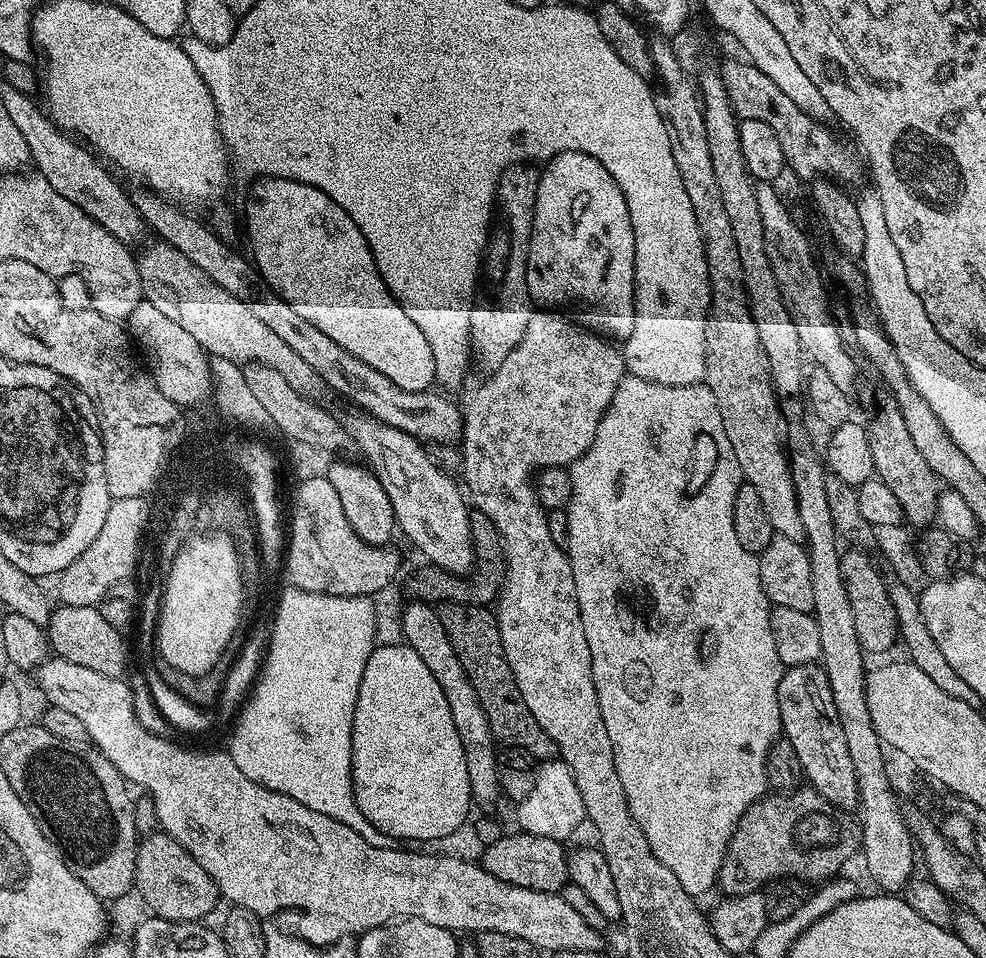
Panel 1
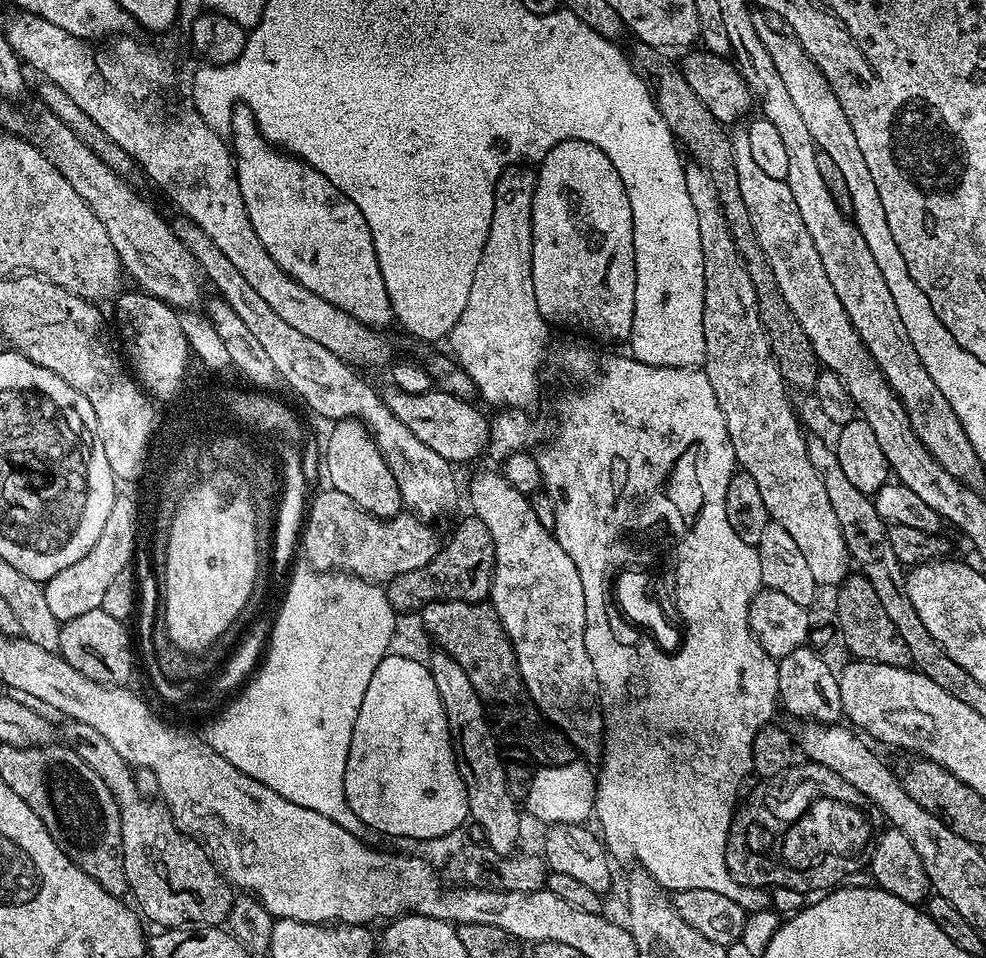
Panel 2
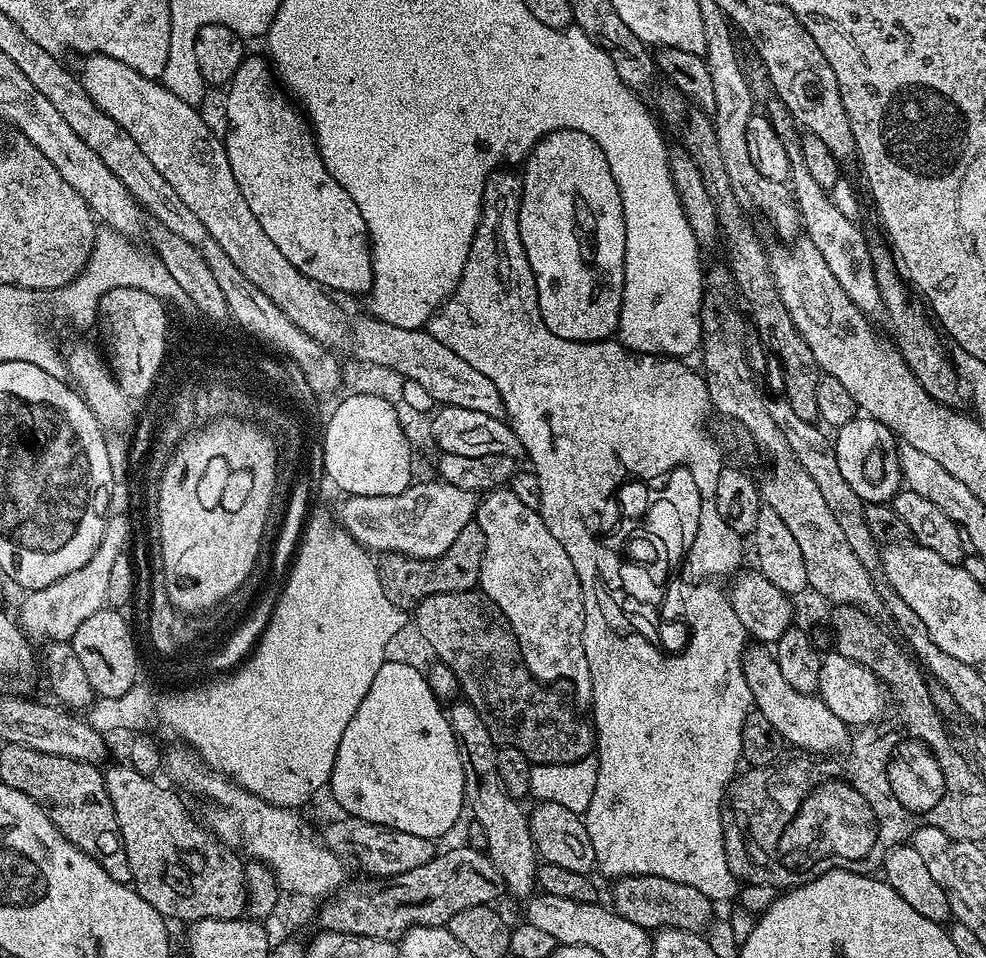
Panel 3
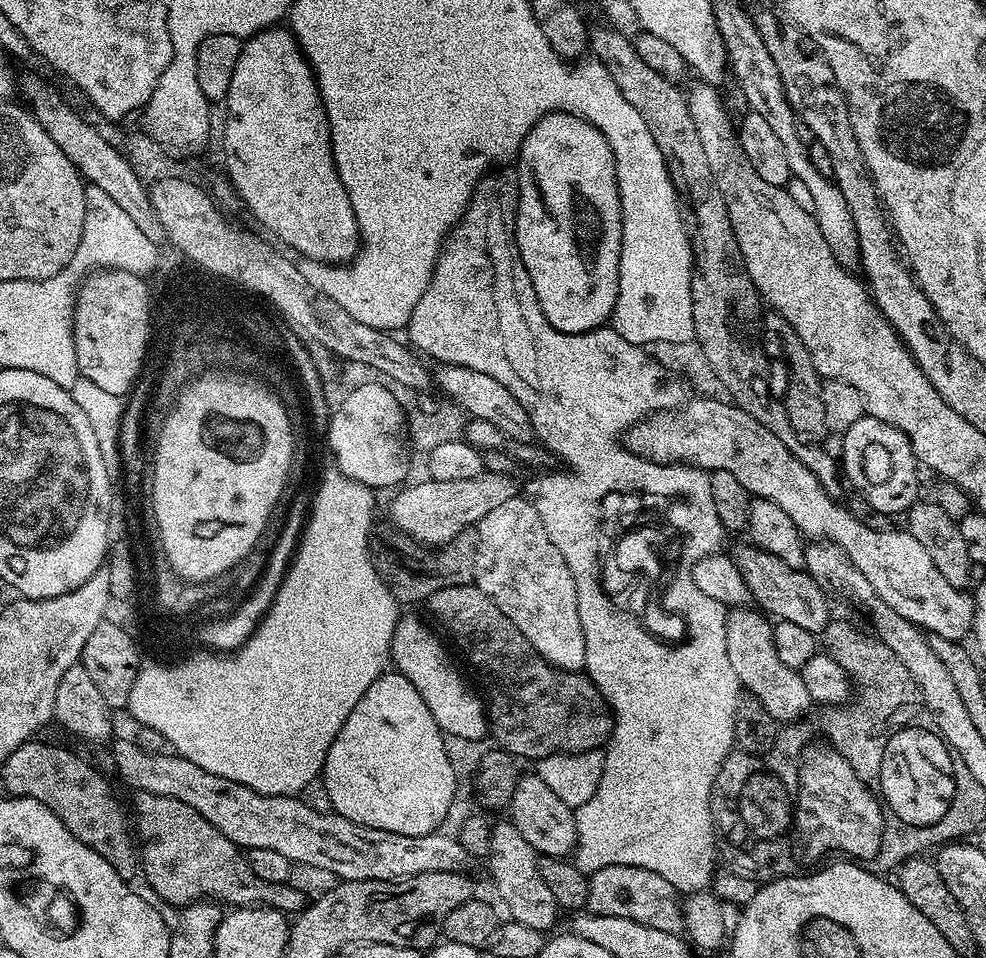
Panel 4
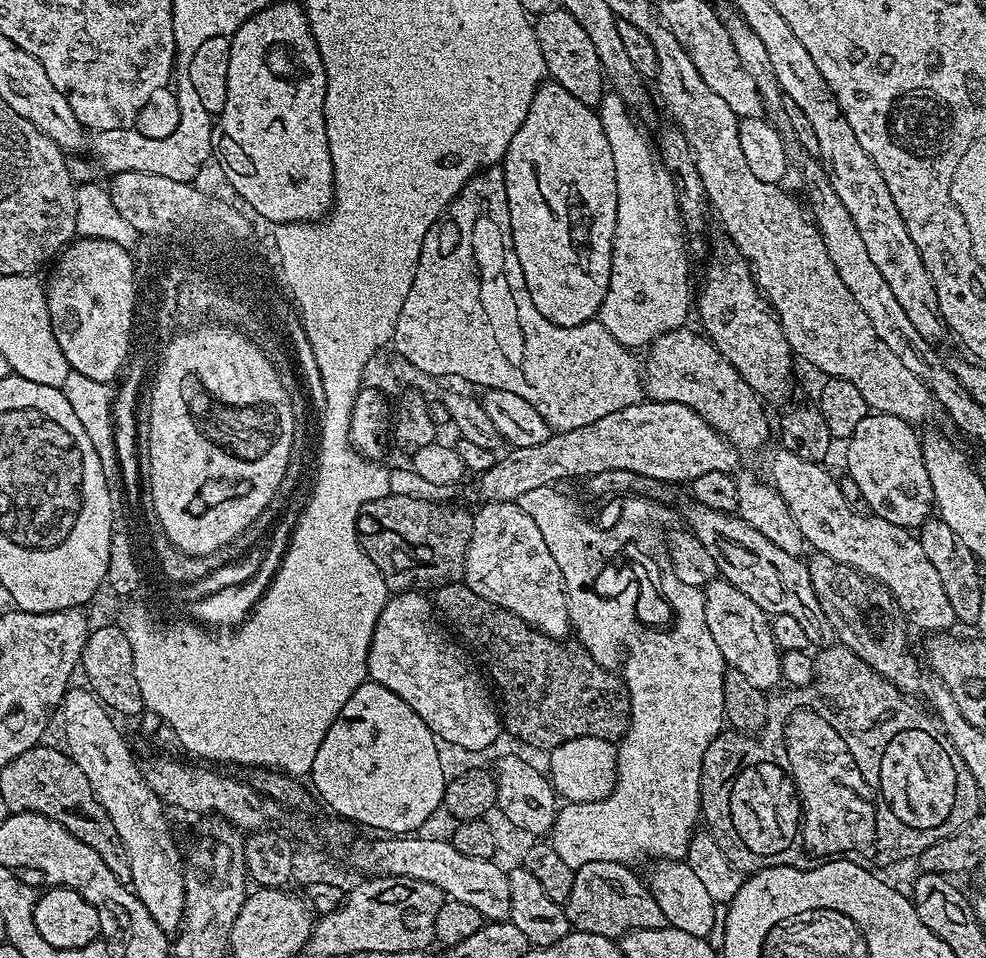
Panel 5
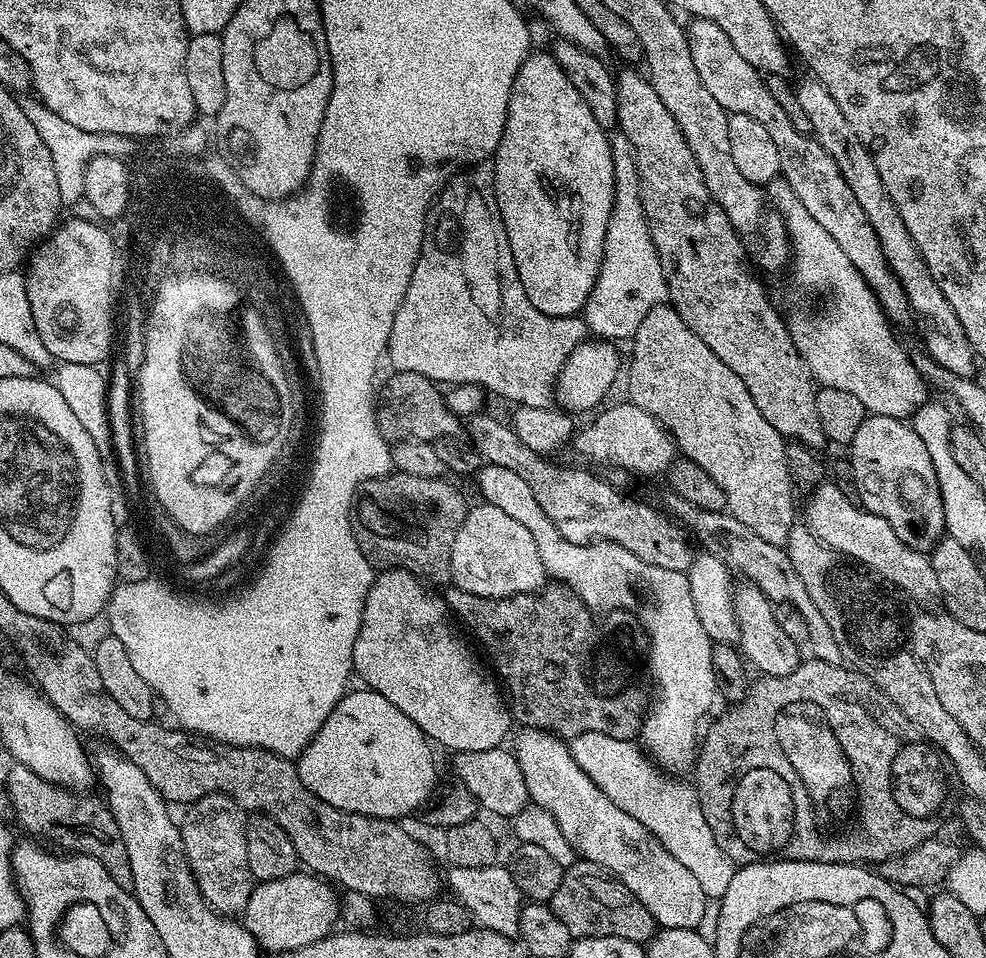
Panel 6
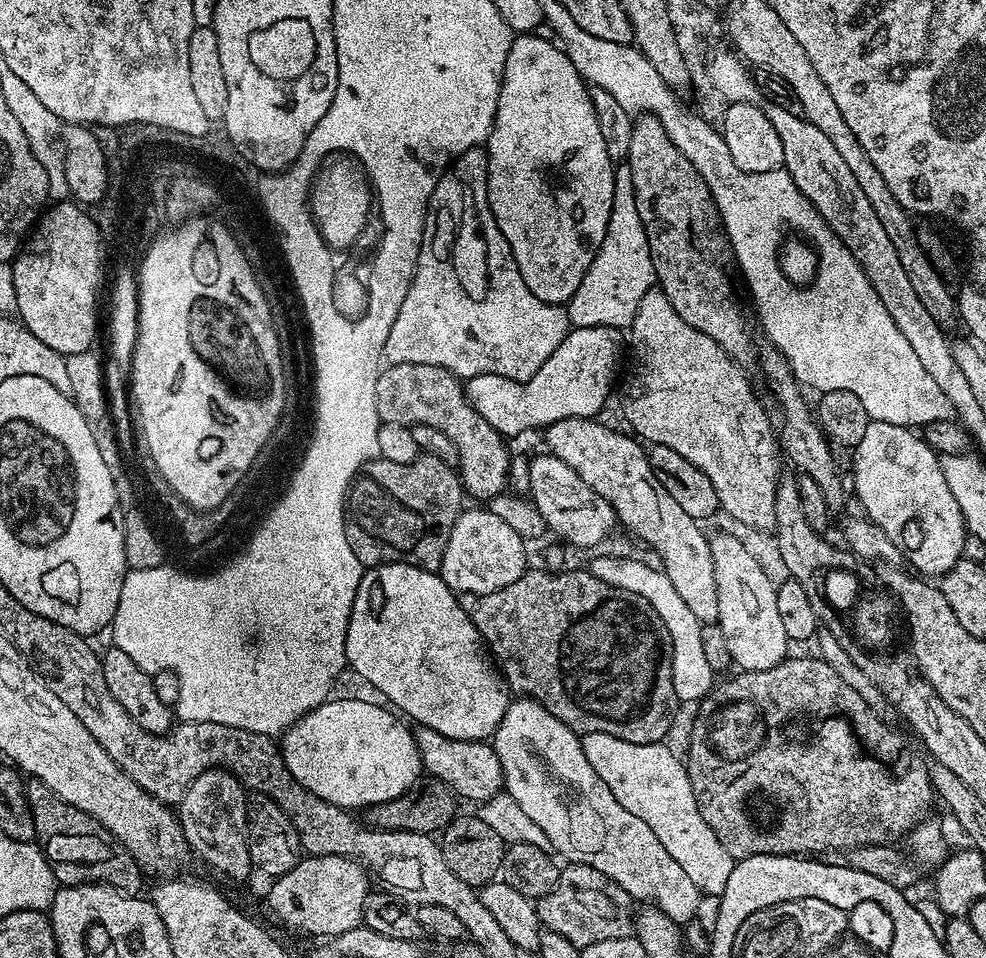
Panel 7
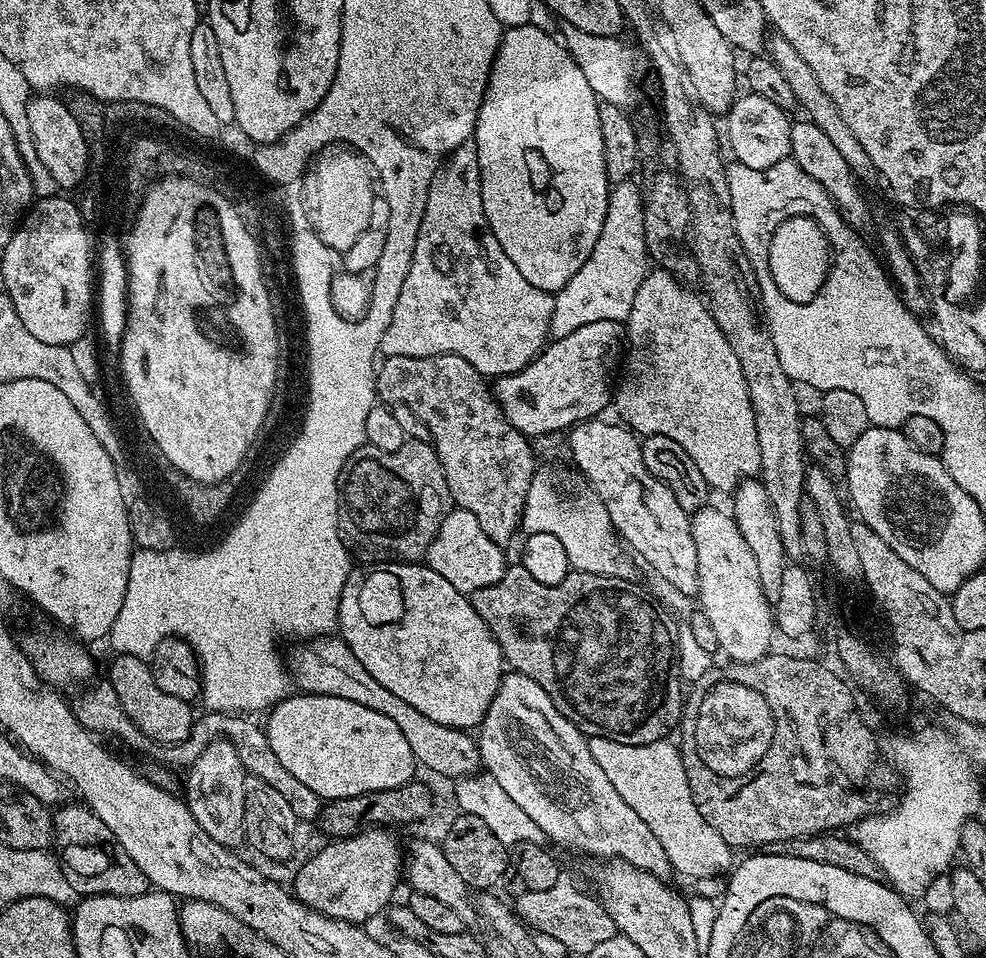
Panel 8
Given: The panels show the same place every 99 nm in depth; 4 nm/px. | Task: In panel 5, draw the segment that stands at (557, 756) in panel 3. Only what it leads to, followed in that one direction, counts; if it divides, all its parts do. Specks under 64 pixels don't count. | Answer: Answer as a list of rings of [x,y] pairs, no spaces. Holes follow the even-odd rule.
[[[463,582],[435,589],[434,607],[445,621],[448,619],[452,623],[451,631],[456,631],[455,635],[473,653],[476,651],[480,655],[479,663],[482,668],[484,663],[483,671],[494,688],[496,683],[496,688],[500,691],[499,703],[502,705],[502,728],[507,735],[509,732],[514,739],[521,740],[532,748],[544,748],[543,750],[562,746],[562,742],[570,742],[570,738],[589,736],[619,742],[624,737],[632,709],[628,687],[613,669],[603,668],[598,662],[594,662],[594,658],[590,658],[588,651],[579,642],[568,644],[564,640],[554,640],[551,636],[542,634],[538,629],[531,628],[525,620],[515,616],[509,608],[482,598],[482,594],[474,594],[474,590],[470,590],[470,586]]]

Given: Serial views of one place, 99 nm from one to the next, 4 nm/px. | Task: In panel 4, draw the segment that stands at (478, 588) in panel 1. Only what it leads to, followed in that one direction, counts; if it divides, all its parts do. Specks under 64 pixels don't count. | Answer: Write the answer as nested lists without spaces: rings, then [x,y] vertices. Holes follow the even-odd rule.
[[[475,527],[467,528],[466,530],[462,530],[462,534],[458,534],[453,538],[449,544],[441,544],[435,550],[431,547],[425,546],[423,544],[416,543],[415,540],[409,538],[409,536],[404,535],[402,532],[398,532],[395,530],[389,531],[389,536],[385,538],[384,541],[381,542],[380,545],[375,545],[374,548],[374,563],[376,565],[376,571],[380,573],[380,577],[384,580],[384,583],[388,585],[388,589],[390,590],[390,594],[398,601],[401,605],[407,606],[407,604],[416,604],[419,602],[426,602],[430,598],[430,594],[434,594],[434,590],[446,590],[446,586],[462,586],[463,584],[471,584],[476,579],[476,555],[478,554],[478,538],[476,537],[476,529]]]

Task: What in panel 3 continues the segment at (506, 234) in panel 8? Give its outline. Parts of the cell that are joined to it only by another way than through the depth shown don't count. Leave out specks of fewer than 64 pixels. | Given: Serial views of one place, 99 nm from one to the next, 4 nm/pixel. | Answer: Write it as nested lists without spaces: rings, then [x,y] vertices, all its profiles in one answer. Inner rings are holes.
[[[558,130],[543,136],[534,146],[522,164],[522,179],[524,193],[520,203],[520,237],[524,253],[528,258],[532,273],[535,276],[538,290],[538,306],[542,314],[542,322],[558,338],[590,342],[591,340],[607,340],[617,335],[620,326],[620,311],[622,310],[622,292],[624,290],[624,263],[626,262],[626,222],[622,208],[622,194],[618,190],[618,182],[614,182],[614,174],[610,174],[610,162],[606,162],[606,154],[602,154],[602,146],[590,138],[590,134],[582,134],[578,130]]]

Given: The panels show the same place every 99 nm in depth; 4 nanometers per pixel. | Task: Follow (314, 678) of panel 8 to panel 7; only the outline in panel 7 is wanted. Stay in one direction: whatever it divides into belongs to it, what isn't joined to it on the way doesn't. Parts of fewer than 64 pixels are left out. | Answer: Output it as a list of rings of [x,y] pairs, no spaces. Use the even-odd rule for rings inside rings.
[[[421,724],[412,728],[412,737],[418,746],[421,769],[427,775],[429,772],[428,776],[433,781],[443,783],[461,801],[464,799],[483,802],[505,791],[502,762],[498,762],[498,754],[491,743],[483,740],[446,738],[446,734],[438,734],[438,730],[430,730],[430,726]]]

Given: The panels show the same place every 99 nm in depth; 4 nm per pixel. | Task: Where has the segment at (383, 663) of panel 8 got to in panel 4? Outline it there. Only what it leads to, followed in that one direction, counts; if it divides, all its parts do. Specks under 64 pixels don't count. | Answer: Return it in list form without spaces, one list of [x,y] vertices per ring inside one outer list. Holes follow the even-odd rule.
[[[401,615],[392,635],[391,663],[395,671],[404,675],[414,686],[414,690],[422,694],[422,702],[426,702],[430,714],[434,714],[434,722],[438,722],[441,732],[449,737],[457,736],[460,740],[480,740],[483,736],[487,737],[489,730],[485,701],[478,695],[477,689],[475,692],[464,681],[451,654],[444,649],[445,641],[437,636],[418,617]]]

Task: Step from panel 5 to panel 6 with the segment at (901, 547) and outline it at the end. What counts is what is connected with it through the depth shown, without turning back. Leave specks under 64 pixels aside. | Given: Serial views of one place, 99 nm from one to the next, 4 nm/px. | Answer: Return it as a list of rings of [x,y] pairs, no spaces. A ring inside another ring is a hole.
[[[834,482],[817,484],[809,496],[812,497],[808,500],[806,523],[826,547],[862,562],[868,567],[869,573],[875,574],[881,581],[889,580],[894,587],[901,588],[916,600],[935,601],[939,597],[938,577],[934,574],[931,559],[925,553],[906,546],[906,542],[894,534],[886,518],[878,518],[878,514],[867,512],[853,497],[842,494]]]

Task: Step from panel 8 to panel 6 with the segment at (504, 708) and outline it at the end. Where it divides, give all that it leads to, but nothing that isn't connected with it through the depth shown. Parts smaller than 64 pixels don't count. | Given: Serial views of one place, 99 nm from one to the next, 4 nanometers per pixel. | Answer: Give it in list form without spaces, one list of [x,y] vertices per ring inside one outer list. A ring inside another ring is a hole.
[[[521,727],[519,731],[515,733],[514,751],[518,766],[522,766],[522,776],[526,778],[528,797],[535,807],[546,810],[554,822],[558,822],[558,830],[562,830],[577,857],[596,864],[608,875],[620,880],[622,886],[626,886],[626,890],[630,890],[630,894],[634,894],[634,898],[638,898],[638,902],[650,910],[660,928],[697,929],[709,899],[702,894],[702,886],[695,880],[694,874],[690,874],[690,870],[686,870],[686,866],[682,866],[682,862],[678,862],[678,858],[674,858],[674,854],[670,854],[670,850],[666,850],[666,846],[662,846],[662,842],[658,842],[658,838],[654,838],[654,834],[650,834],[650,830],[638,822],[638,818],[630,818],[630,814],[618,810],[618,806],[614,806],[614,802],[610,802],[610,798],[606,798],[606,794],[602,794],[594,782],[590,782],[586,772],[578,766],[578,762],[574,762],[568,744],[559,736],[543,732],[541,728]]]

